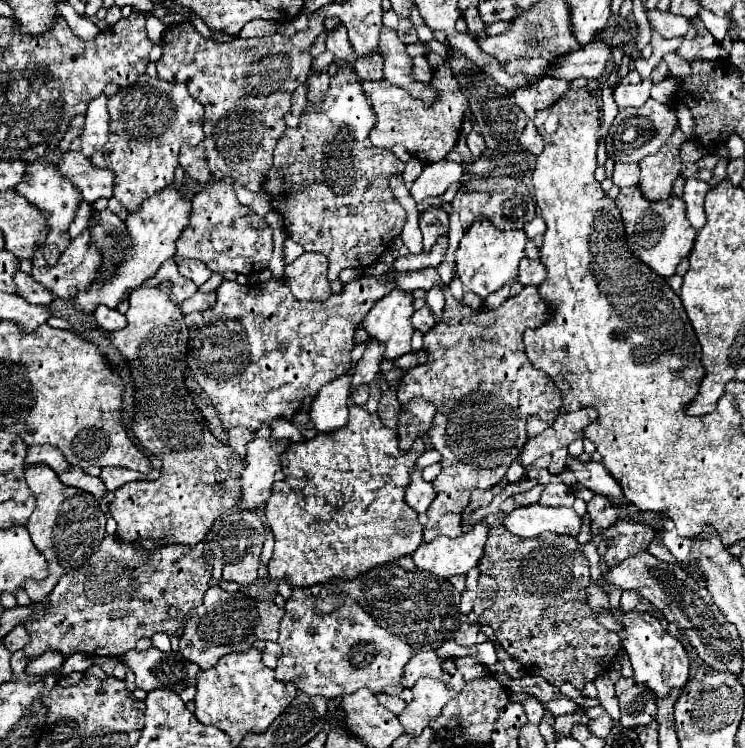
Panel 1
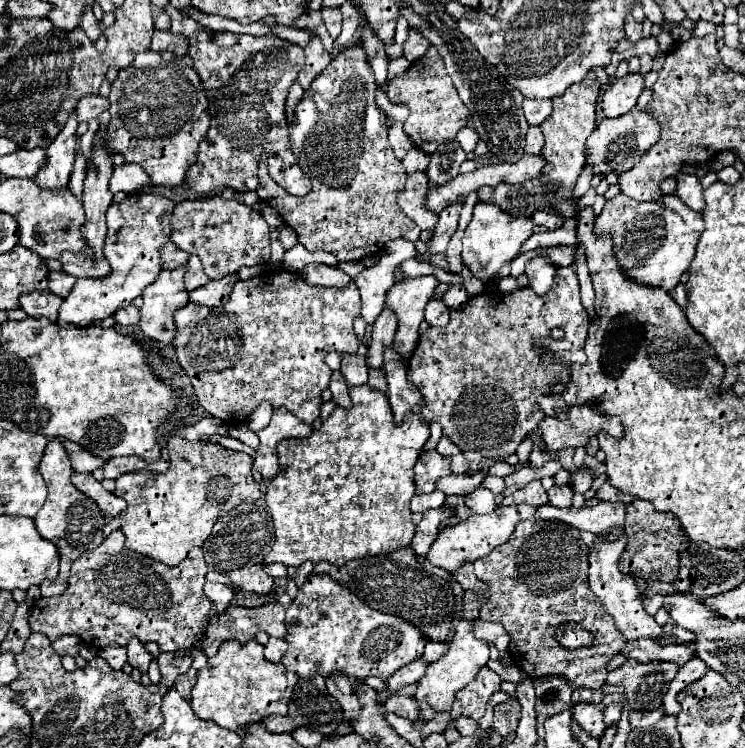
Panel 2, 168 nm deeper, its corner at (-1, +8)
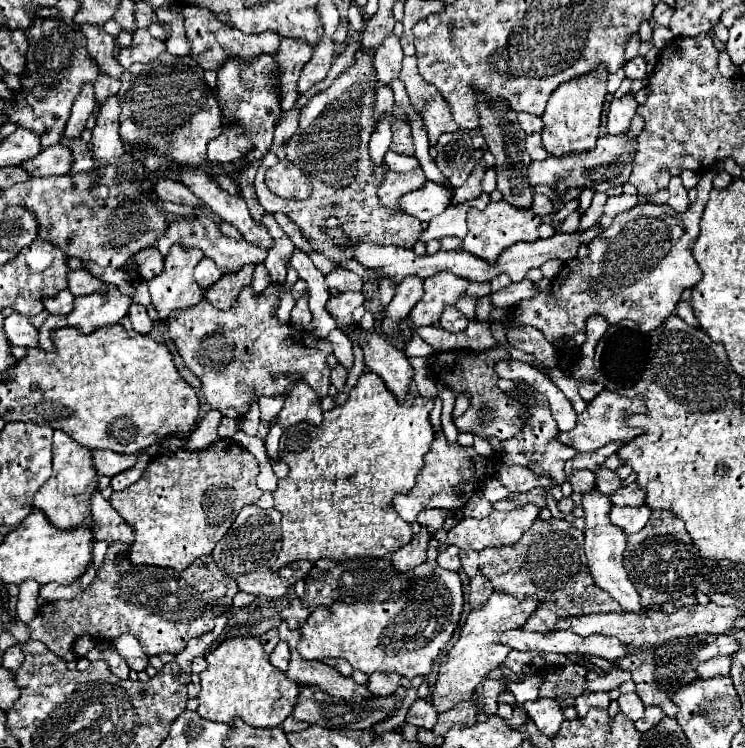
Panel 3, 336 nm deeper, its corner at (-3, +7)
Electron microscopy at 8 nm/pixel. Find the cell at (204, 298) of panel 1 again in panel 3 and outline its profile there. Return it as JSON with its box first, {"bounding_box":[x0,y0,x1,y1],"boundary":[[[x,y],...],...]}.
{"bounding_box":[205,266,253,310],"boundary":[[[245,266],[241,268],[241,272],[237,272],[237,276],[223,276],[221,280],[217,280],[217,284],[205,290],[205,300],[219,310],[229,310],[239,292],[251,284],[251,274],[253,266]]]}

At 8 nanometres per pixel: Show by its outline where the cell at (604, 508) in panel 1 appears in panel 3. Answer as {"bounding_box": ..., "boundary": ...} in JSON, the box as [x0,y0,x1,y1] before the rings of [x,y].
{"bounding_box":[609,484,643,506],"boundary":[[[629,484],[629,486],[621,486],[619,490],[615,490],[609,500],[615,504],[615,506],[639,506],[643,504],[643,494],[641,494],[641,488],[637,488],[637,484]]]}

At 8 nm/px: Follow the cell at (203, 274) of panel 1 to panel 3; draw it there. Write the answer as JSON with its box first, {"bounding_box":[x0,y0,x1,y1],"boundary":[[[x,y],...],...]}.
{"bounding_box":[133,248,163,280],"boundary":[[[143,248],[135,254],[133,262],[137,264],[137,268],[141,268],[141,276],[145,276],[145,280],[157,276],[163,272],[163,256],[157,248]]]}

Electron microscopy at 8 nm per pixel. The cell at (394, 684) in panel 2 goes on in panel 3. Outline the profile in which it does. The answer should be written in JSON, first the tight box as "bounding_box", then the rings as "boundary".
{"bounding_box":[369,672,401,696],"boundary":[[[397,672],[377,674],[377,676],[369,678],[369,690],[375,696],[391,696],[391,694],[395,694],[399,690],[399,684],[401,684],[401,676]]]}

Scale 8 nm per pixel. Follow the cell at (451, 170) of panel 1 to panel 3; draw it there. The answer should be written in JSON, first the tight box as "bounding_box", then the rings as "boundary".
{"bounding_box":[435,130,477,188],"boundary":[[[465,130],[447,132],[439,138],[435,164],[453,188],[465,184],[469,172],[473,172],[477,164],[473,160],[473,152],[475,148],[471,144],[471,136]]]}

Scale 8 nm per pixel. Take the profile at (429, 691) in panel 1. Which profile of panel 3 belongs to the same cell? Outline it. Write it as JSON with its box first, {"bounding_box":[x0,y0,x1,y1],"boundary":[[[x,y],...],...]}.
{"bounding_box":[431,592,539,712],"boundary":[[[493,592],[489,596],[487,606],[473,610],[467,616],[465,626],[461,628],[459,640],[457,644],[441,658],[439,664],[439,674],[435,684],[431,686],[431,704],[437,712],[447,712],[451,710],[455,704],[459,704],[461,700],[469,700],[475,686],[499,664],[503,664],[505,656],[511,652],[507,646],[497,644],[497,636],[505,630],[513,630],[513,628],[521,628],[525,624],[525,620],[535,612],[539,600],[537,598],[529,598],[529,600],[515,600],[509,594],[497,594]]]}

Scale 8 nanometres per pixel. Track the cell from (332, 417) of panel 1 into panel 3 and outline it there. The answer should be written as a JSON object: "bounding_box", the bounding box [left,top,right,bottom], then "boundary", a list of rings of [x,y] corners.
{"bounding_box":[331,364,347,390],"boundary":[[[337,364],[337,366],[331,370],[331,384],[333,384],[337,390],[343,390],[345,380],[347,380],[347,370],[345,370],[341,364]]]}

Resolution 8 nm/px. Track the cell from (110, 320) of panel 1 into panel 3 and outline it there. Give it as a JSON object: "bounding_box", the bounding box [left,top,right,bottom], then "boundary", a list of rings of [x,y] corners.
{"bounding_box":[127,304,153,334],"boundary":[[[133,304],[133,308],[129,308],[129,314],[127,316],[129,316],[135,332],[147,334],[153,328],[153,320],[149,318],[145,306],[141,306],[141,304]]]}

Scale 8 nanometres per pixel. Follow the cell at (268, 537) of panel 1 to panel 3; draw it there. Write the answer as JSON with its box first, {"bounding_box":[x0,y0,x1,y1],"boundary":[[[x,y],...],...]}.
{"bounding_box":[279,562,313,584],"boundary":[[[293,562],[293,564],[283,566],[283,568],[279,570],[279,576],[283,576],[289,584],[295,584],[297,580],[305,578],[311,568],[313,568],[313,562]]]}

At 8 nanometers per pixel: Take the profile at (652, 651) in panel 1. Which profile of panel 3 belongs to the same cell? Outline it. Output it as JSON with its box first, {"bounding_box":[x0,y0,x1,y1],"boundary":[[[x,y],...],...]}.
{"bounding_box":[583,490,645,614],"boundary":[[[593,490],[589,494],[583,494],[583,518],[585,518],[585,556],[587,556],[587,564],[591,570],[591,576],[595,578],[595,584],[605,590],[611,598],[615,598],[619,602],[619,606],[623,610],[631,610],[635,614],[643,614],[645,608],[641,606],[641,596],[635,590],[625,566],[623,566],[623,552],[627,546],[627,534],[621,528],[615,528],[609,520],[609,498],[605,494],[601,494],[599,490]]]}

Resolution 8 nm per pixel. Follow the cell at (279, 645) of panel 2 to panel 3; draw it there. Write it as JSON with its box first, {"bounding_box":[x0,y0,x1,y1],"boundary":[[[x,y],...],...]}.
{"bounding_box":[271,642,289,670],"boundary":[[[279,642],[277,646],[275,646],[275,650],[271,652],[271,664],[275,666],[275,668],[279,668],[279,670],[287,670],[287,664],[289,664],[289,646],[285,644],[285,642]]]}

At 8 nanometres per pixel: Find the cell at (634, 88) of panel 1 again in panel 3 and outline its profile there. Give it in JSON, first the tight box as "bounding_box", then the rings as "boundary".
{"bounding_box":[607,92,639,132],"boundary":[[[631,92],[623,98],[613,98],[607,112],[607,132],[627,132],[637,106],[639,104]]]}

